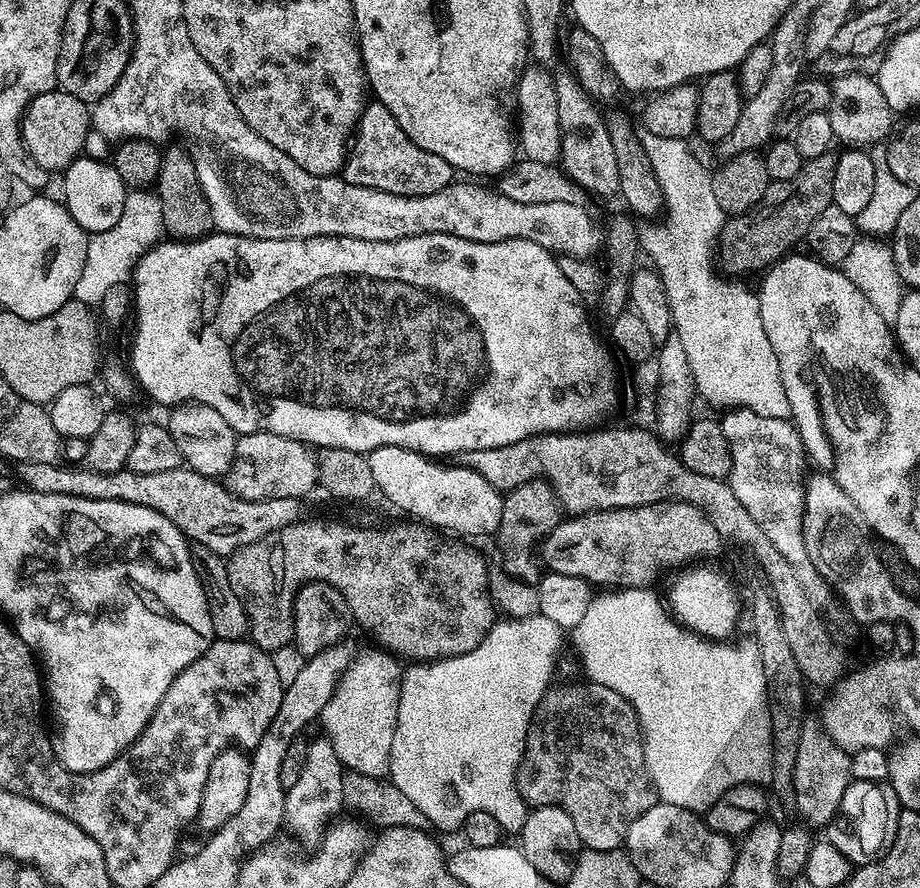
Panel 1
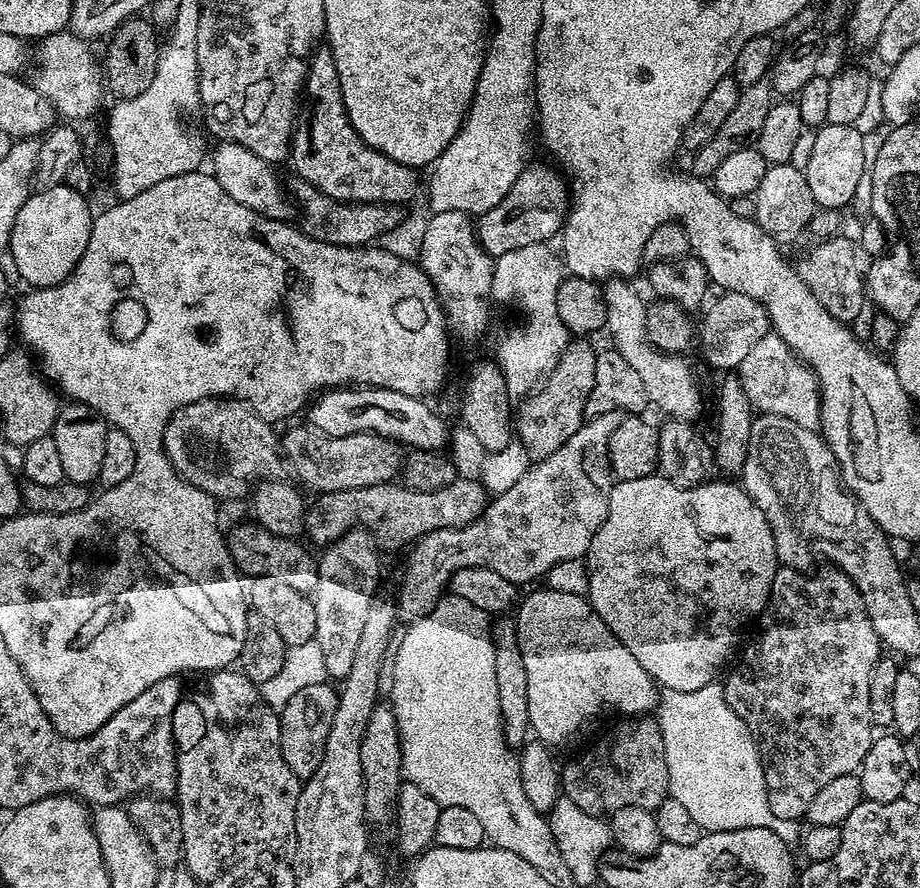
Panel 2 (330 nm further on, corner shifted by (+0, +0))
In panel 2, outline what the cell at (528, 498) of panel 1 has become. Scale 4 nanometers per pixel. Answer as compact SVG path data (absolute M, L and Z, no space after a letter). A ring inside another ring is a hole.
M584 338L573 339L558 358L552 372L523 401L524 409L521 412L519 409L516 432L529 457L535 461L554 454L585 422L586 398L590 398L590 390L594 390L594 362L597 354L597 349L587 343L589 341Z

